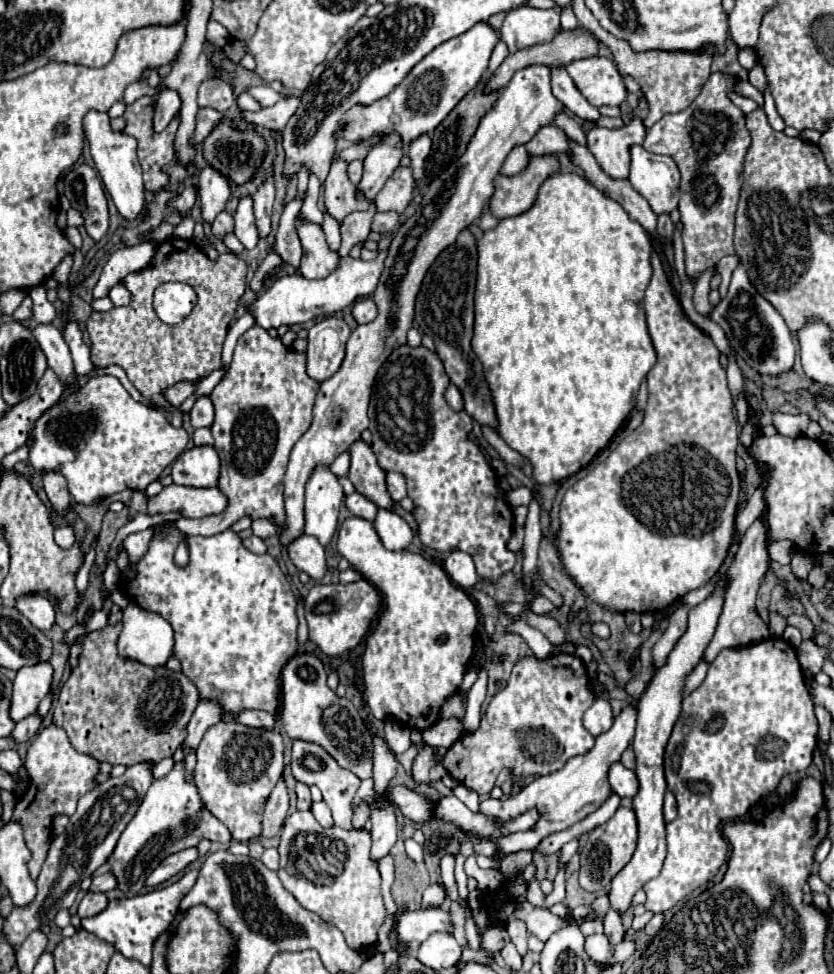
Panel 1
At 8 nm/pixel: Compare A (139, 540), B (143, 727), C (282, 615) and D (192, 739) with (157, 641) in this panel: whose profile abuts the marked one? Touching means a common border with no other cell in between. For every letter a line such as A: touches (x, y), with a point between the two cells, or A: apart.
A: apart
B: touches (132, 659)
C: touches (162, 617)
D: apart

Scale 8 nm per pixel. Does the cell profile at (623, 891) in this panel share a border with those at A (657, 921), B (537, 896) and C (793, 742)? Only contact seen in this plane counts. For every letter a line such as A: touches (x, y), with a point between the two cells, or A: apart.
A: apart
B: apart
C: touches (666, 745)

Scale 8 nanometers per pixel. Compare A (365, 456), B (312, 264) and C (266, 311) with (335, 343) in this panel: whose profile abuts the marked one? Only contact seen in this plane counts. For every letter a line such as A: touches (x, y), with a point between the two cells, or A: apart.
A: apart
B: apart
C: touches (328, 315)

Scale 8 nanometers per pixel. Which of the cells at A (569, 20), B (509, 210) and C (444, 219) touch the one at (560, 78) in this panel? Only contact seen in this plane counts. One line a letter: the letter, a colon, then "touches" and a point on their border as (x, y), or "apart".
A: apart
B: apart
C: touches (553, 91)

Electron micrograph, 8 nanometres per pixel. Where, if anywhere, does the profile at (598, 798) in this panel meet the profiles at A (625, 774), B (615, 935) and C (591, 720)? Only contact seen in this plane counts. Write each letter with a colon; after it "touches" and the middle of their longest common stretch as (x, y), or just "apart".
A: touches (607, 776)
B: apart
C: touches (607, 729)

